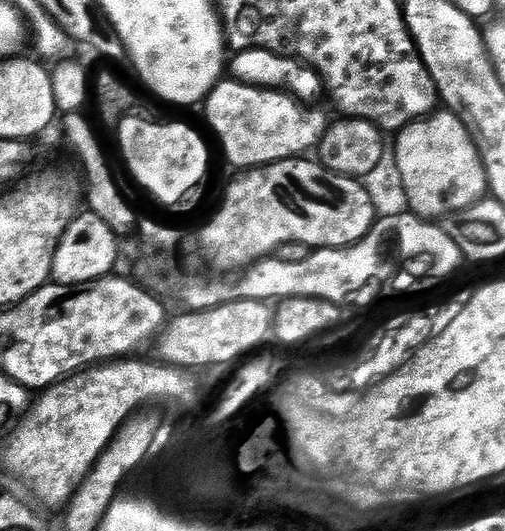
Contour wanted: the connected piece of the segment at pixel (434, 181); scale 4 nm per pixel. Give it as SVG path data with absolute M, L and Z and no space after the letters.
M434 111L418 120L412 121L396 134L397 146L392 146L391 161L397 164L397 177L401 180L401 189L405 192L405 201L417 216L426 219L441 219L446 215L460 213L476 201L486 196L489 184L485 178L485 168L477 145L469 134L469 129L462 124L455 113Z

